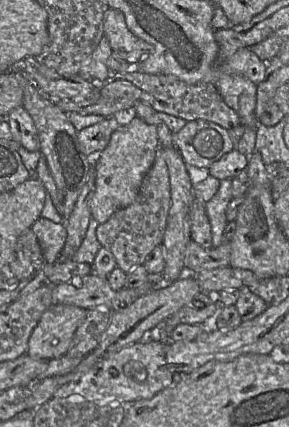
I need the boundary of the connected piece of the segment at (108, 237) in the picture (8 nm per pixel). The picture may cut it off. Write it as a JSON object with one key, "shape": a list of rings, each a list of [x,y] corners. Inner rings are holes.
{"shape":[[[159,146],[154,163],[146,173],[135,201],[114,212],[108,221],[97,227],[97,239],[102,247],[113,254],[117,267],[128,273],[136,266],[143,265],[155,247],[162,244],[170,206],[169,171],[164,157],[164,148]]]}

